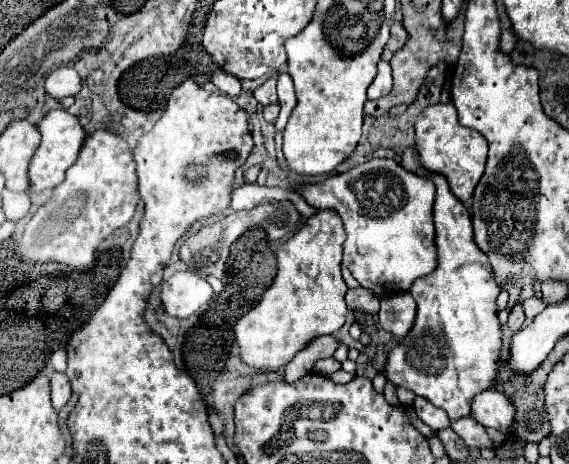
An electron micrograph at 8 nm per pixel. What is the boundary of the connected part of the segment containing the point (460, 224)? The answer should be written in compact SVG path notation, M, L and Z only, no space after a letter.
M425 172L437 186L433 220L437 266L431 274L411 286L417 302L417 318L409 336L387 354L387 380L417 396L425 396L443 408L451 420L469 416L473 394L491 388L497 372L501 326L497 322L495 300L501 288L495 282L487 256L473 242L471 218L459 198L451 192L447 178Z

